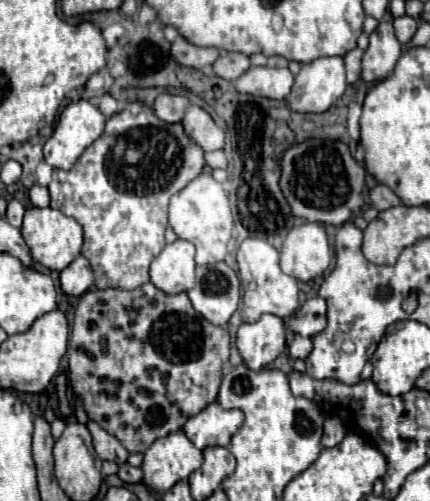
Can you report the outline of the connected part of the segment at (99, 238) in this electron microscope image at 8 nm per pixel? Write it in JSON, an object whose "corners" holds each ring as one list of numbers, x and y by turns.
{"corners":[[127,103,125,109,107,121,105,133,93,147,87,147,75,165,67,171,55,169,53,181,49,183,51,209,73,217,85,231,81,255,89,259,95,273,97,289,135,289,149,281,149,263,165,247,167,229,167,203,169,199,185,189,205,167,203,151,183,131,179,123,167,125,157,119,143,103]]}

